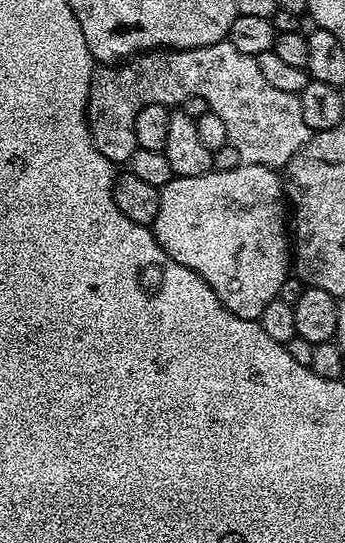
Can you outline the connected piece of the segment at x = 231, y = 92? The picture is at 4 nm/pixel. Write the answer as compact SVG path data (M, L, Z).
M229 41L218 42L205 48L192 50L144 50L114 64L99 64L91 71L89 96L87 97L87 127L91 133L93 144L105 160L112 164L130 163L135 146L129 144L133 135L133 120L137 120L137 112L149 104L161 104L168 108L178 107L189 96L202 96L207 109L217 112L225 123L227 141L240 152L240 160L249 166L286 167L287 161L294 156L304 144L311 139L312 130L301 117L301 104L298 94L280 92L272 88L257 69L257 60L245 52L237 52Z

